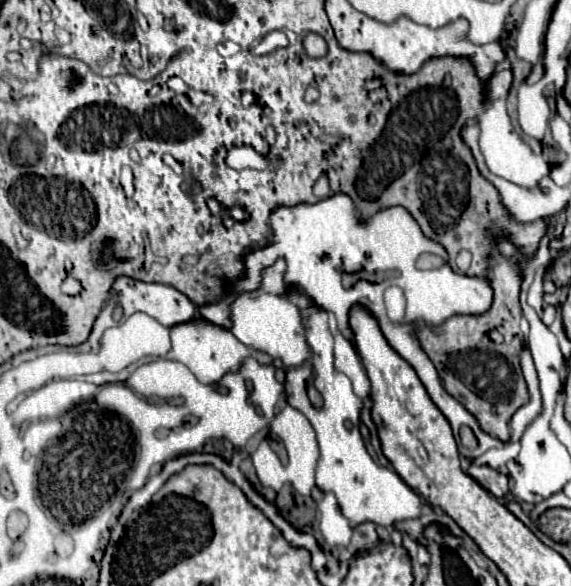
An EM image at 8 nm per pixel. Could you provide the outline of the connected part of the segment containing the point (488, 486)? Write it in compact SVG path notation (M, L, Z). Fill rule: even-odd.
M470 465L466 471L474 481L478 481L492 497L502 499L508 493L508 477L488 465Z

